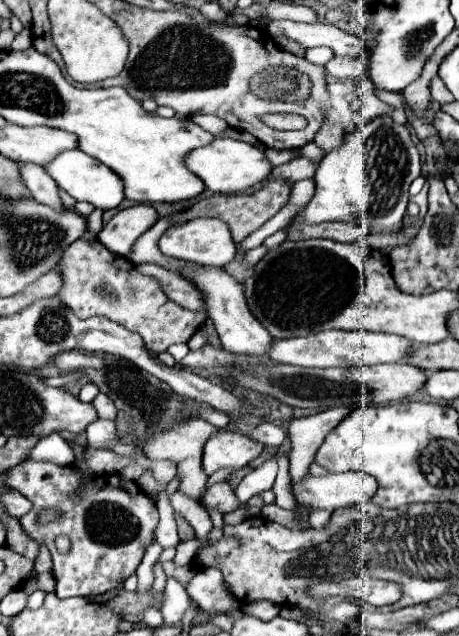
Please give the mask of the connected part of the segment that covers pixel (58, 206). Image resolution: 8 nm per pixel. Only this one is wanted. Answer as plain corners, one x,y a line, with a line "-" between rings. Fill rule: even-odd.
24,163
20,167
20,173
22,173
22,181
30,189
34,201
52,207
54,211
64,211
64,205
62,205
62,201
58,197
56,181
52,177
48,177
44,167
32,165
32,163

